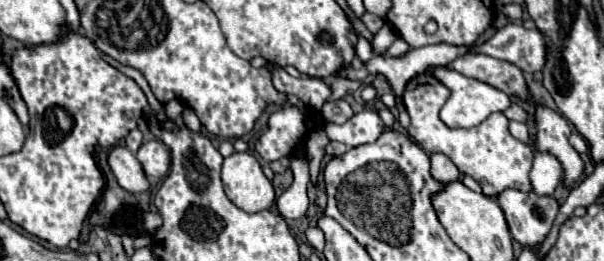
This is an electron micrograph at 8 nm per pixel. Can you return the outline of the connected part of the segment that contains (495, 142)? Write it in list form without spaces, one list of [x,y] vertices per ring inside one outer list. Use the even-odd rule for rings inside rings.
[[[427,73],[417,75],[407,83],[405,93],[403,93],[403,103],[411,117],[409,135],[427,153],[447,155],[463,175],[473,177],[483,187],[483,193],[487,197],[495,197],[499,191],[503,191],[507,187],[513,187],[519,191],[531,191],[529,171],[531,171],[531,163],[533,163],[533,151],[509,133],[509,119],[503,113],[495,113],[495,115],[489,115],[477,127],[451,129],[439,117],[439,111],[445,105],[445,101],[449,99],[449,93],[451,91],[439,79],[435,79],[433,75],[427,75]]]

